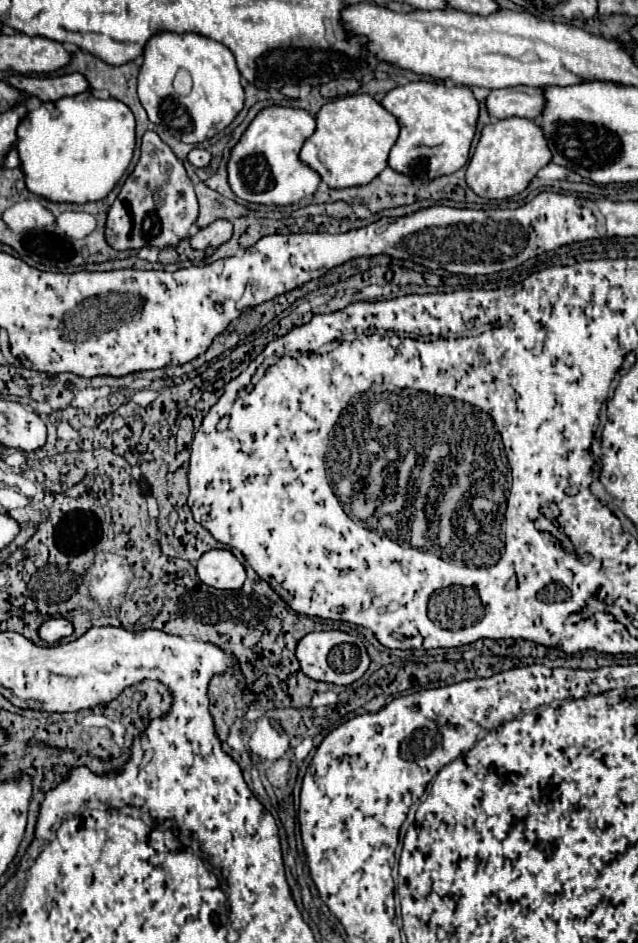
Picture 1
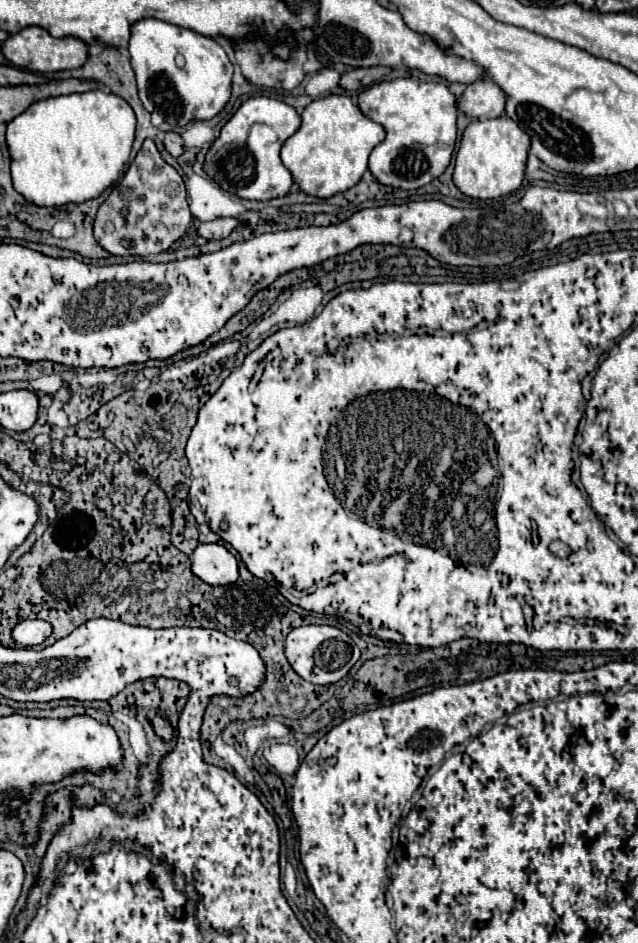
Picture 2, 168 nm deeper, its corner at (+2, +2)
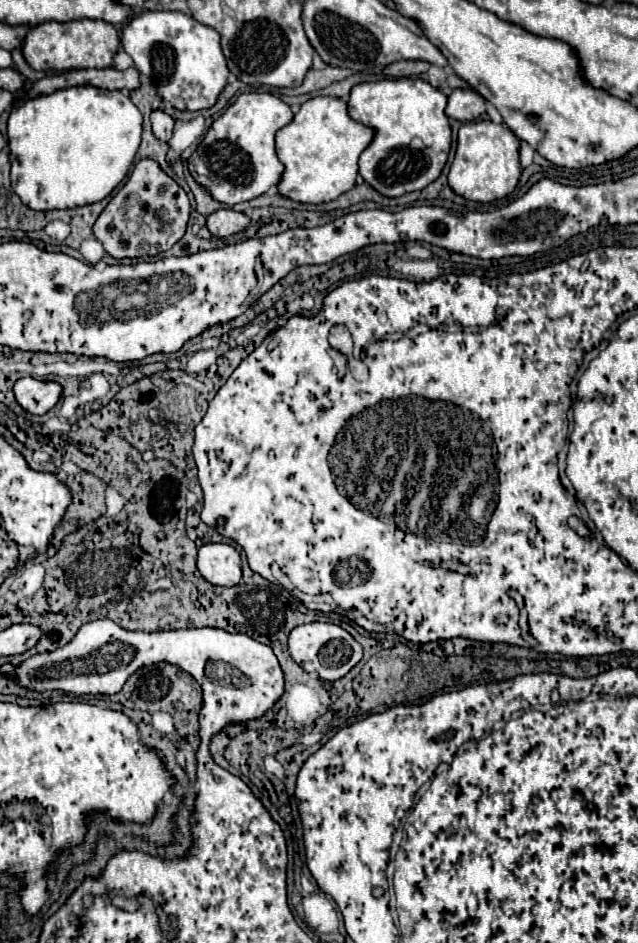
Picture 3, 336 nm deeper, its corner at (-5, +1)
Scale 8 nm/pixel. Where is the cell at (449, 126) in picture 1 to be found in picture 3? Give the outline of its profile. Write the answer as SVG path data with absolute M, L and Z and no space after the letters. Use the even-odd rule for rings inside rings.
M386 78L352 88L350 116L376 128L374 142L360 158L360 174L372 188L384 196L402 196L426 188L440 176L452 146L452 128L444 112L446 102L448 98L422 78Z

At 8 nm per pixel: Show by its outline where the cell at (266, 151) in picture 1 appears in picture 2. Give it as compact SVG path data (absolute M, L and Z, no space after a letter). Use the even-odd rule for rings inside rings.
M249 97L239 105L231 119L221 127L219 137L211 143L203 171L219 183L221 189L237 195L239 199L275 199L291 191L293 179L281 163L281 145L299 129L299 113L271 97Z

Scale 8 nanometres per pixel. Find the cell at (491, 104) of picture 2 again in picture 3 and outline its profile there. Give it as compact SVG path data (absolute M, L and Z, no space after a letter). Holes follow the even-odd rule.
M458 88L448 96L446 114L460 122L470 122L486 114L486 100L472 88Z

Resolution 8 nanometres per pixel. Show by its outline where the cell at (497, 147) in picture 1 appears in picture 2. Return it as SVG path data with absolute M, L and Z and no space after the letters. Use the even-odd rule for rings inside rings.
M509 117L473 121L465 127L461 145L455 157L453 183L455 187L473 199L497 199L519 189L525 173L525 161L529 151L527 133Z

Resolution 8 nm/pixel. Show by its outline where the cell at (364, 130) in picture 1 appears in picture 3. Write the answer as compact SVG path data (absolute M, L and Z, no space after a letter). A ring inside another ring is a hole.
M332 96L310 98L302 104L294 120L276 134L276 152L286 166L282 182L278 184L280 194L296 202L312 204L336 200L356 186L360 154L370 146L374 136L374 128L350 118L344 100Z

